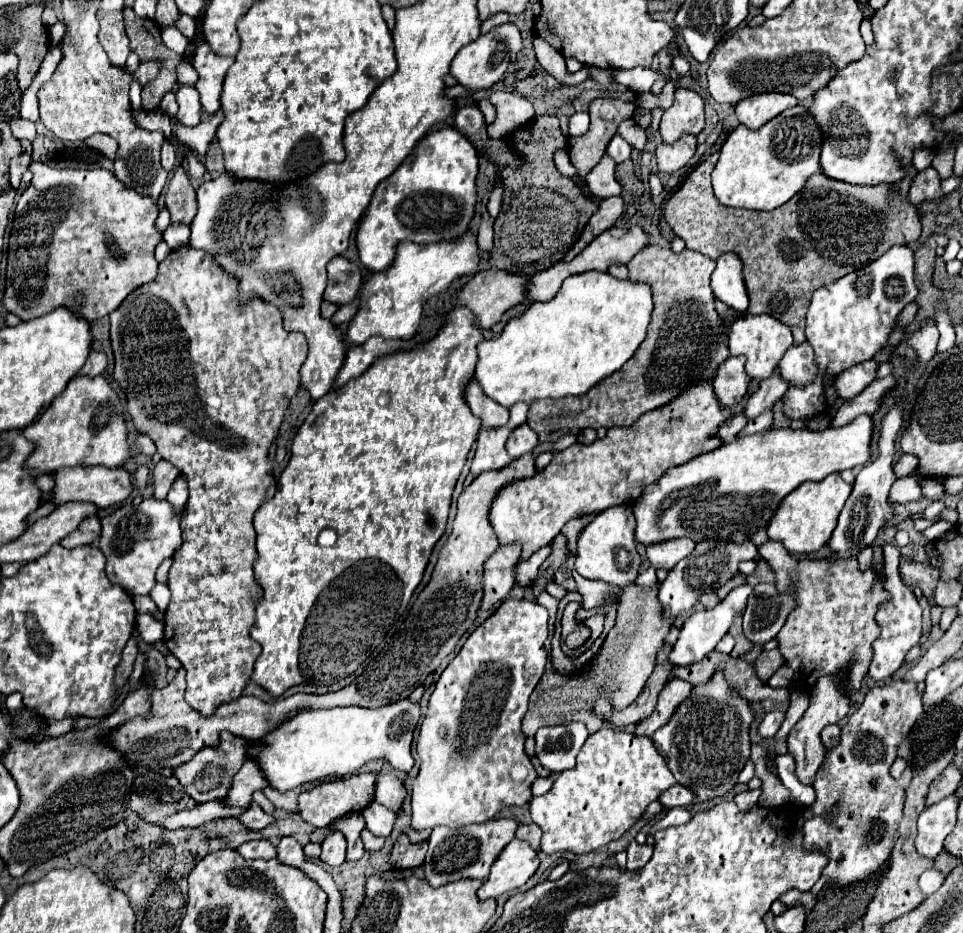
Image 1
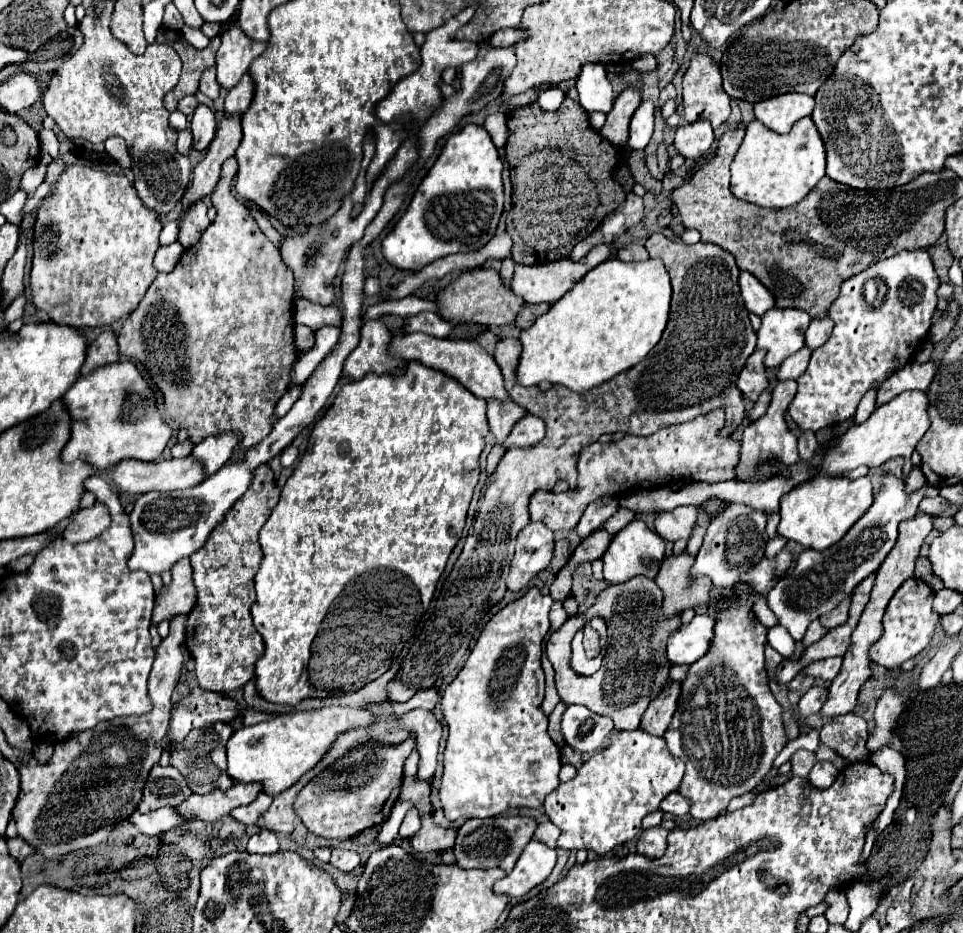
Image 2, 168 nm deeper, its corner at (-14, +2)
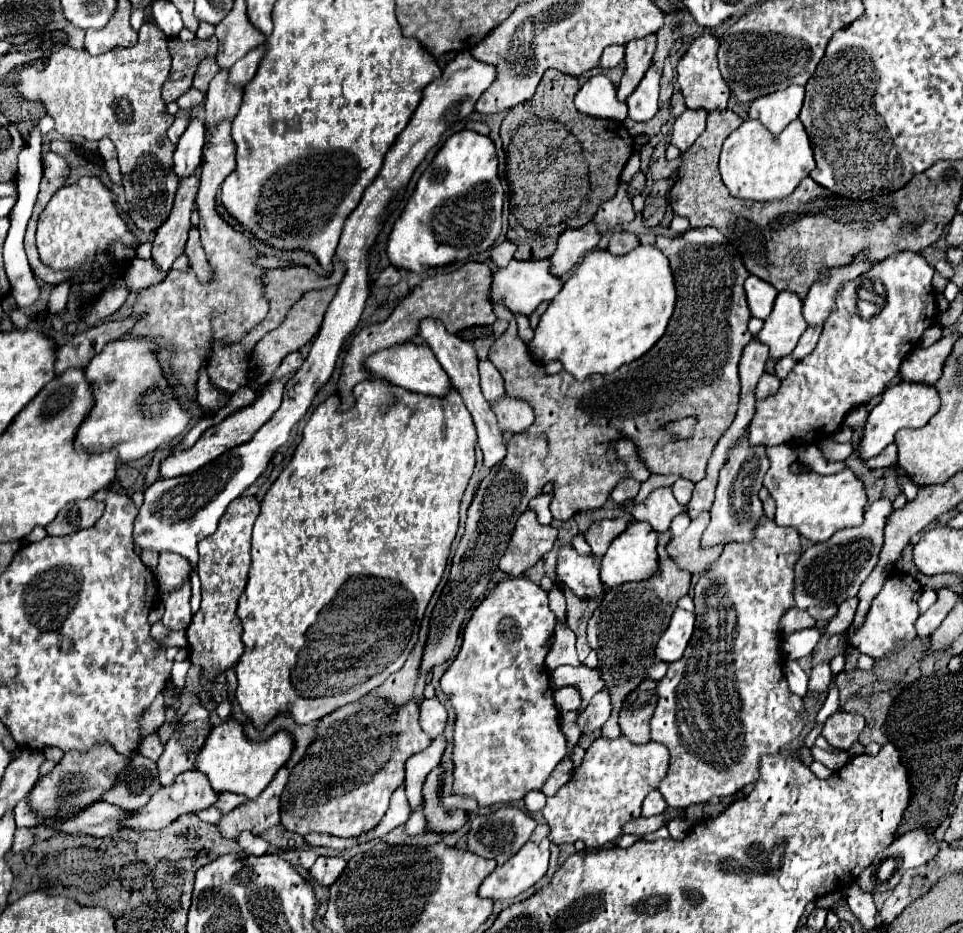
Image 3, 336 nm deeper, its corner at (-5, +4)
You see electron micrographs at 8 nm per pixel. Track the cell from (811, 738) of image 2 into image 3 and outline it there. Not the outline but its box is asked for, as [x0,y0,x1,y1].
[815,684,839,726]

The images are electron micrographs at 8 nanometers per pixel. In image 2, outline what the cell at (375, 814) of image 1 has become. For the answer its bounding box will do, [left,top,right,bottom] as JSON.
[400,808,420,838]

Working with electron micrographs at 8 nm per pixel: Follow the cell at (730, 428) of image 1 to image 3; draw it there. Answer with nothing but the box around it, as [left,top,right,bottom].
[755,374,781,400]

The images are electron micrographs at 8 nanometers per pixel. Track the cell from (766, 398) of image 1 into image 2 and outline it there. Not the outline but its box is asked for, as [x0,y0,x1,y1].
[778,346,812,380]

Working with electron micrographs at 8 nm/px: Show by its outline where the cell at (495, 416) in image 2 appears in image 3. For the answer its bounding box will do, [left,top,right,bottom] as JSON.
[479,360,505,402]

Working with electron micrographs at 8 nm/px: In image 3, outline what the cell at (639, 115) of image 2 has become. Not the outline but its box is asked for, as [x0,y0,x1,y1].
[627,66,661,122]

